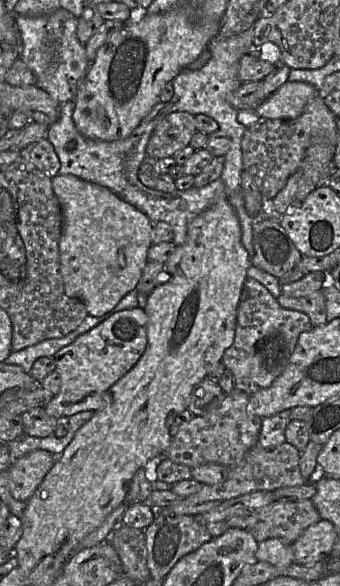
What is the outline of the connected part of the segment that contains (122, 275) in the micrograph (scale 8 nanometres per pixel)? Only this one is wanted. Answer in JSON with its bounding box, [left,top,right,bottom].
[52,174,153,317]

